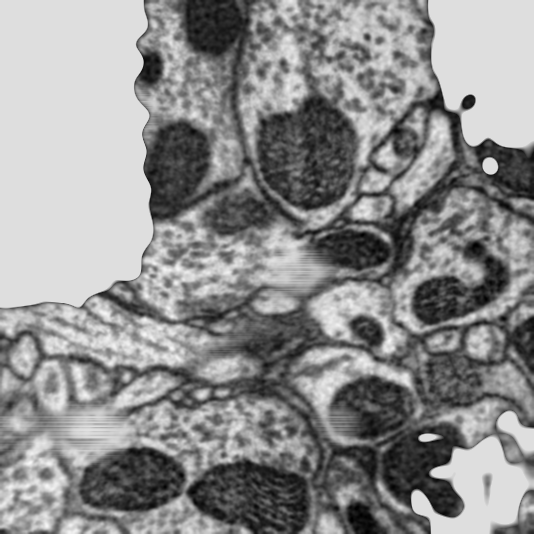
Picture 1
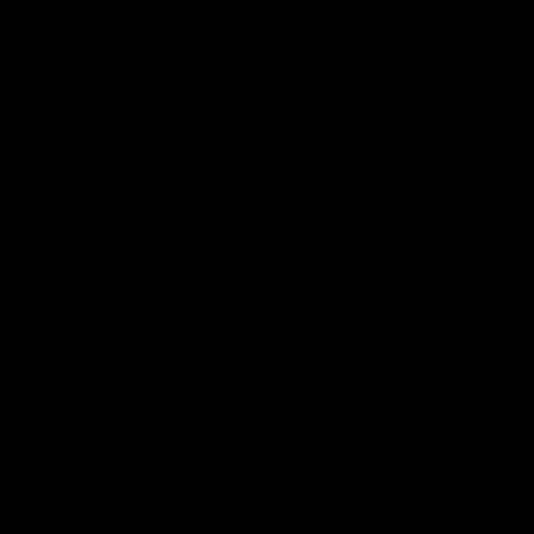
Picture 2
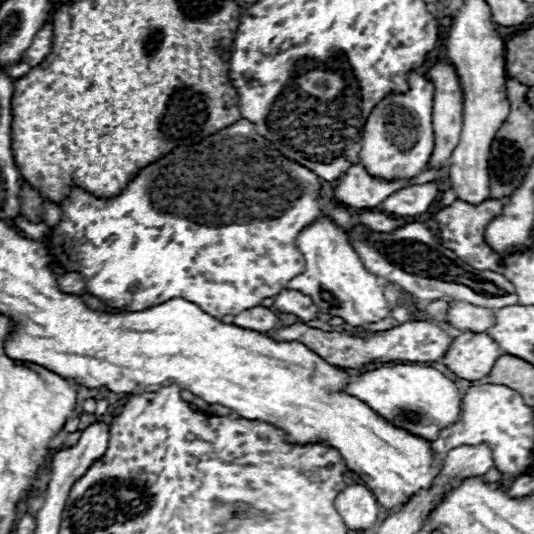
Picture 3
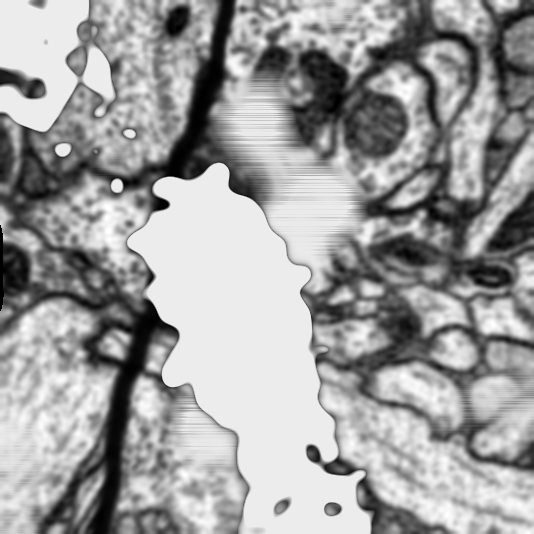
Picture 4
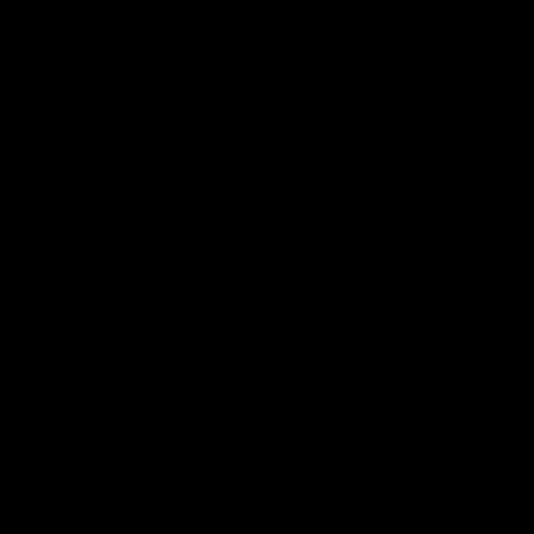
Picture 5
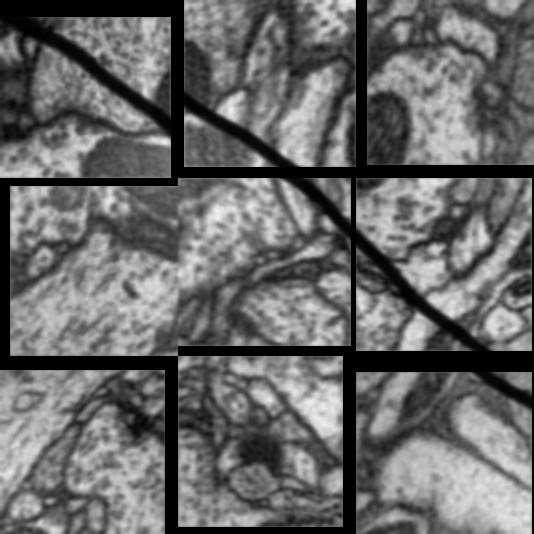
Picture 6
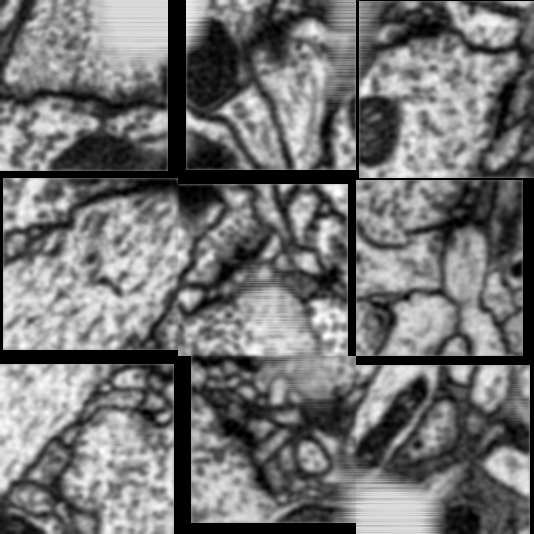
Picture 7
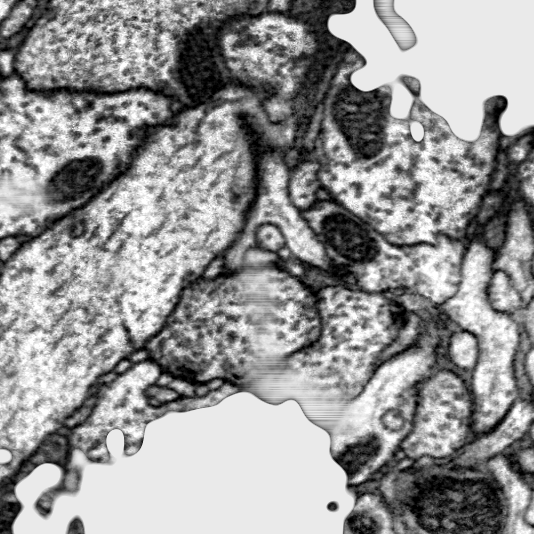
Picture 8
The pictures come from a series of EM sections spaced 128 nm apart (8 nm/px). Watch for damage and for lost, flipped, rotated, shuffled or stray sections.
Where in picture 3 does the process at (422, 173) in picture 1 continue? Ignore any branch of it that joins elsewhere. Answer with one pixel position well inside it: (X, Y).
(448, 123)

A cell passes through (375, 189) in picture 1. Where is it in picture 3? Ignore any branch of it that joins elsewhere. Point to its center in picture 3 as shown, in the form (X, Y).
(356, 188)

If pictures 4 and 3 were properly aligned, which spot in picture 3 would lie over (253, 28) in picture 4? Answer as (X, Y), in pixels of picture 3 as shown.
(280, 39)

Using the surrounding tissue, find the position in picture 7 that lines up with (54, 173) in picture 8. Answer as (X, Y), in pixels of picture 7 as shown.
(44, 166)

